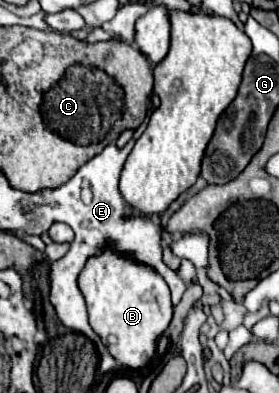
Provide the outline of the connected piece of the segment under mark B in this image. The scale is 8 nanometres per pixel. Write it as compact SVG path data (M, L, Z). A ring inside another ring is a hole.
M106 250L86 262L78 286L86 298L90 326L114 360L126 368L144 368L156 352L156 340L172 320L172 302L166 282L152 268ZM108 336L114 336L116 342L110 344Z

